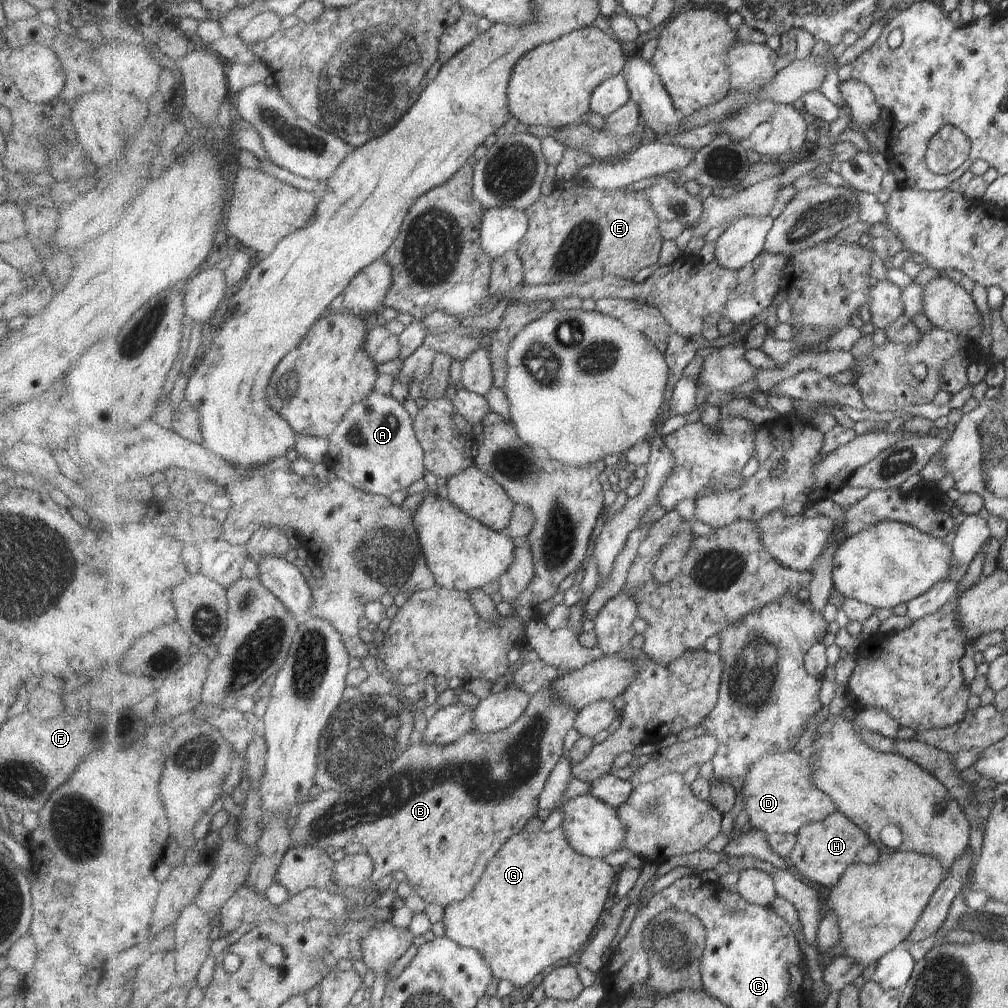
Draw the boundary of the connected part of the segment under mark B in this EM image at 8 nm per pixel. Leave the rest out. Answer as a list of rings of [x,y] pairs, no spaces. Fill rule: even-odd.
[[[550,683],[543,686],[543,690],[539,690],[533,698],[530,698],[530,704],[525,714],[505,730],[491,732],[491,734],[470,731],[459,742],[449,744],[449,746],[425,744],[425,742],[421,741],[410,745],[407,751],[403,752],[403,755],[393,764],[393,768],[389,770],[389,773],[386,776],[381,776],[377,783],[371,787],[347,793],[324,791],[316,799],[303,804],[297,816],[297,823],[292,828],[292,845],[313,845],[322,849],[332,845],[335,850],[344,850],[347,845],[357,842],[375,860],[375,872],[373,872],[370,881],[379,883],[385,877],[391,876],[393,872],[402,871],[408,878],[415,895],[418,895],[427,905],[440,905],[447,908],[451,904],[461,902],[467,896],[471,896],[471,892],[475,890],[475,886],[479,884],[479,880],[487,872],[487,862],[491,862],[495,858],[495,854],[505,846],[507,840],[511,840],[513,836],[523,832],[523,827],[531,818],[537,817],[539,796],[541,796],[543,788],[545,788],[545,782],[547,782],[549,774],[555,771],[559,760],[562,759],[565,750],[567,750],[564,741],[571,728],[574,728],[579,712],[580,710],[575,710],[575,706],[571,706],[569,702],[563,702],[557,696],[557,692],[553,690],[553,684]]]

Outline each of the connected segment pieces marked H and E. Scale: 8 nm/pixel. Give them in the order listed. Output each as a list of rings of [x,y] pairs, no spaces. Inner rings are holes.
[[[835,811],[825,820],[807,824],[799,830],[797,836],[798,840],[788,863],[796,868],[799,874],[825,888],[836,887],[850,866],[857,863],[875,864],[883,854],[874,840],[841,811]]]
[[[655,176],[633,182],[624,188],[606,190],[585,188],[579,182],[571,182],[557,188],[549,196],[541,196],[538,202],[524,211],[529,218],[529,232],[516,251],[523,262],[524,284],[585,284],[610,275],[630,280],[643,268],[653,266],[659,260],[663,236],[659,234],[659,216],[649,206],[645,194],[645,189],[652,182],[655,182]]]

